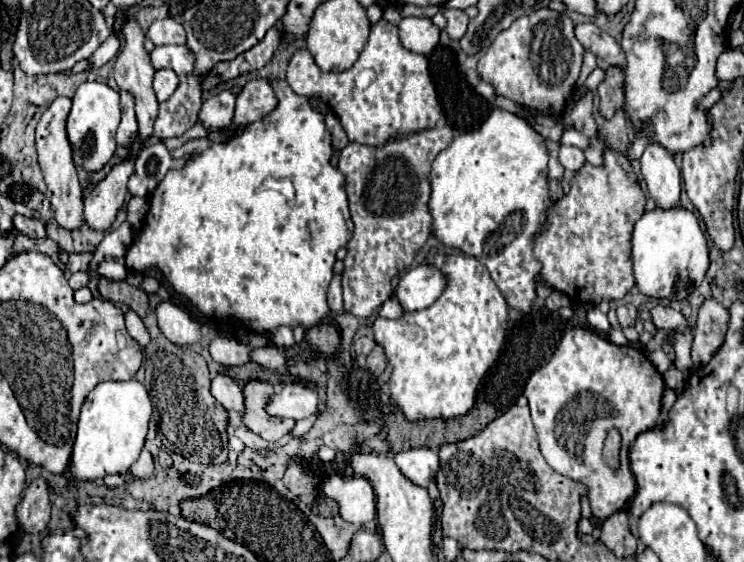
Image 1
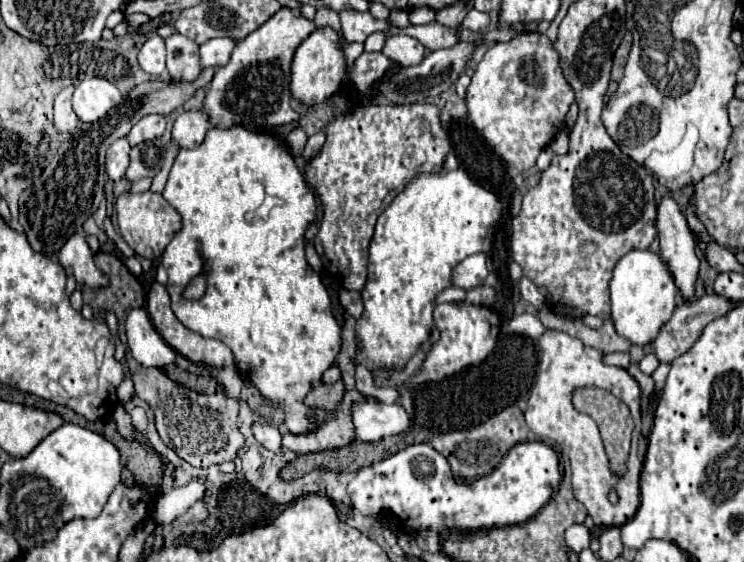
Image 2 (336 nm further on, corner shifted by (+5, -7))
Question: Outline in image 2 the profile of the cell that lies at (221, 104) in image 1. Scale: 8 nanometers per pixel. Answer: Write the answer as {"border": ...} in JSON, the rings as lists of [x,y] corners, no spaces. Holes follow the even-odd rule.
{"border":[[[187,110],[177,116],[171,136],[177,148],[195,148],[203,142],[209,128],[211,124],[203,110]]]}

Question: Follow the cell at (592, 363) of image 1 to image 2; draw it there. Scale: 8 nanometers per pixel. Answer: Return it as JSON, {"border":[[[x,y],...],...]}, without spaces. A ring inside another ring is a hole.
{"border":[[[547,330],[538,340],[538,348],[539,368],[535,388],[529,396],[529,404],[525,412],[527,426],[537,436],[549,438],[555,444],[559,444],[563,454],[569,456],[571,472],[573,472],[573,494],[587,508],[593,522],[597,526],[623,526],[627,520],[631,520],[631,516],[637,512],[637,506],[639,506],[639,474],[643,468],[641,460],[637,458],[641,433],[639,384],[629,376],[627,370],[603,364],[603,354],[599,350],[585,346],[579,338],[567,336],[565,332]],[[579,386],[607,388],[609,392],[615,392],[615,396],[619,396],[629,406],[635,428],[632,433],[629,456],[627,456],[629,472],[623,474],[623,478],[613,476],[607,462],[605,446],[599,436],[599,428],[595,428],[595,422],[571,406],[571,388],[579,388]],[[611,488],[617,488],[617,494],[619,494],[617,504],[611,504],[607,498]]]}

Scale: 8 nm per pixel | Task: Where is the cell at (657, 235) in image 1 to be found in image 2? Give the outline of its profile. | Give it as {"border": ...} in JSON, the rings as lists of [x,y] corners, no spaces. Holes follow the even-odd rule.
{"border":[[[631,250],[629,254],[625,254],[613,270],[609,292],[611,320],[615,324],[617,334],[637,346],[645,346],[655,340],[677,306],[675,280],[669,274],[661,256],[653,254],[651,250]]]}

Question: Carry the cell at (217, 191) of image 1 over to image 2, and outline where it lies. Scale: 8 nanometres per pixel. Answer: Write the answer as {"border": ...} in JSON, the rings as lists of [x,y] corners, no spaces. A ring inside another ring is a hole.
{"border":[[[235,126],[235,128],[231,128],[231,130],[217,130],[217,128],[213,128],[213,130],[209,130],[207,132],[207,136],[205,136],[205,140],[197,146],[197,148],[191,148],[191,150],[187,150],[187,148],[183,148],[183,150],[179,150],[179,154],[177,154],[177,158],[175,158],[175,162],[173,162],[173,166],[171,166],[171,172],[169,172],[169,180],[167,180],[167,184],[165,184],[165,190],[163,190],[163,198],[181,214],[181,220],[183,220],[183,226],[181,226],[181,230],[173,236],[173,240],[169,242],[169,246],[165,248],[165,252],[163,252],[163,256],[161,256],[161,264],[167,268],[167,274],[169,274],[169,282],[167,282],[167,290],[169,290],[169,294],[171,294],[171,304],[173,304],[173,312],[175,312],[175,316],[189,328],[189,330],[193,330],[193,332],[197,332],[197,334],[203,334],[203,336],[209,336],[209,338],[217,338],[217,340],[221,340],[221,342],[225,342],[229,348],[231,348],[231,352],[233,352],[233,356],[235,356],[235,366],[237,366],[237,370],[241,372],[241,376],[247,380],[247,382],[251,382],[257,390],[259,390],[259,394],[271,404],[271,406],[281,406],[283,408],[283,412],[285,412],[285,420],[283,420],[283,428],[287,430],[287,432],[291,432],[291,434],[309,434],[309,432],[313,432],[317,426],[319,426],[319,418],[311,412],[311,408],[309,406],[305,406],[303,404],[303,400],[305,400],[305,396],[313,390],[313,384],[315,382],[319,382],[321,380],[321,376],[323,376],[323,372],[335,362],[335,358],[337,358],[337,354],[339,354],[339,348],[341,348],[341,328],[339,328],[339,324],[337,324],[337,320],[333,318],[333,314],[331,314],[331,300],[329,300],[329,294],[327,294],[327,290],[325,290],[325,286],[323,286],[323,282],[321,282],[321,278],[319,278],[319,274],[315,274],[315,270],[309,266],[309,262],[305,260],[305,230],[307,230],[307,224],[309,222],[313,222],[315,220],[315,210],[317,210],[317,204],[315,204],[315,196],[313,196],[313,192],[311,192],[311,188],[307,186],[307,182],[305,182],[305,178],[301,176],[301,172],[299,172],[299,168],[295,166],[295,160],[293,160],[293,156],[289,154],[289,150],[287,150],[287,146],[283,144],[283,142],[279,142],[277,138],[273,138],[273,136],[269,136],[269,134],[259,134],[259,132],[251,132],[251,130],[247,130],[247,128],[243,128],[243,126]],[[201,184],[201,186],[199,186]],[[203,266],[207,266],[209,268],[209,272],[205,274],[203,272]],[[197,274],[205,274],[205,278],[207,278],[207,290],[205,290],[205,294],[203,294],[203,298],[201,300],[195,300],[195,302],[189,302],[189,300],[185,300],[181,294],[183,294],[183,290],[185,290],[185,286],[189,284],[189,280],[191,278],[195,278]]]}

